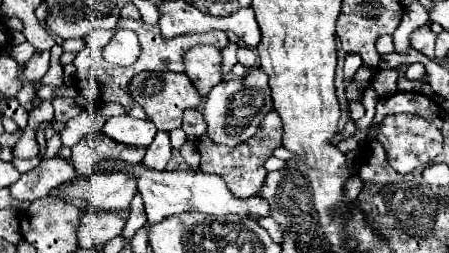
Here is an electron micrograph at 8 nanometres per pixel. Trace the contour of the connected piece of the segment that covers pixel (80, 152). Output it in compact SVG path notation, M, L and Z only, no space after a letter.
M87 136L81 138L77 146L71 148L71 164L77 176L85 178L95 172L97 166L105 160L123 160L127 164L141 164L145 150L131 150L131 146L119 146L119 142L111 142L107 136Z

